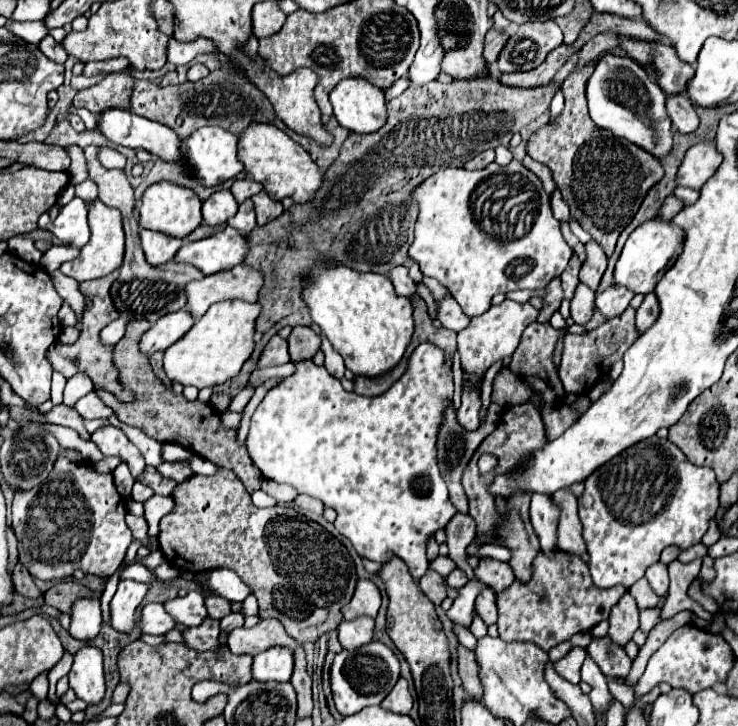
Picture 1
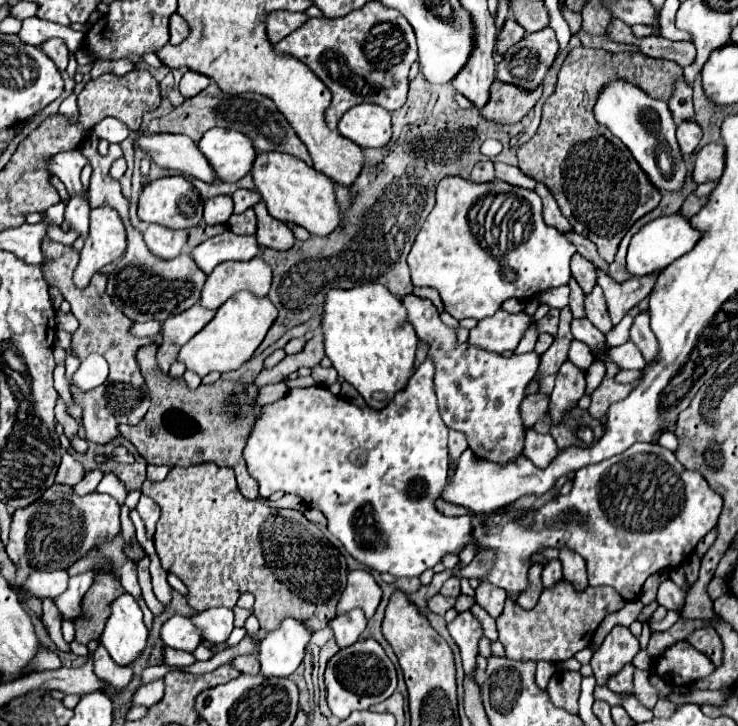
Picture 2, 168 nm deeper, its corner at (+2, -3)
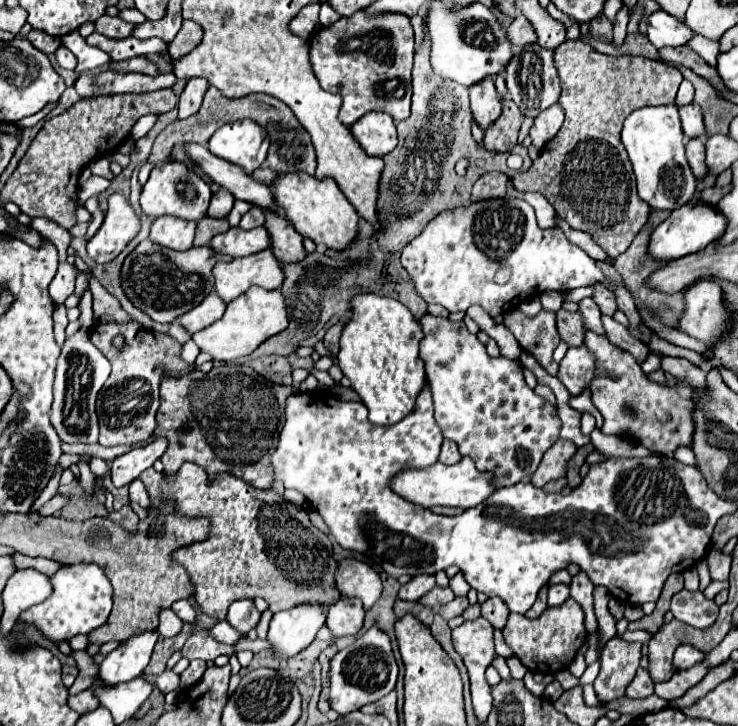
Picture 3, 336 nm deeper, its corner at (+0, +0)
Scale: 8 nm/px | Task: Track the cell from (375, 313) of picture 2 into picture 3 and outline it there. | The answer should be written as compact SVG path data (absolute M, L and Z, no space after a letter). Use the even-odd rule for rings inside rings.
M375 293L355 297L351 311L353 317L341 333L339 367L369 409L369 421L373 425L395 425L415 411L415 399L425 387L425 365L419 357L421 325L405 305Z

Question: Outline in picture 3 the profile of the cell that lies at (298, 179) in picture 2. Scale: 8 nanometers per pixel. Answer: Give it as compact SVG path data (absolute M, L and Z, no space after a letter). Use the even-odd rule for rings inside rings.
M293 173L287 177L279 175L271 191L279 209L285 211L295 231L299 231L303 237L309 237L317 245L321 243L327 249L345 251L359 235L359 215L355 213L355 207L347 201L347 197L341 193L341 189L335 185L335 181L319 181L315 177L307 177L307 173Z

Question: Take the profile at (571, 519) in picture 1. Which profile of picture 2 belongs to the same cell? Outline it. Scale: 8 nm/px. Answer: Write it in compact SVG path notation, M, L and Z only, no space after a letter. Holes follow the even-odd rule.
M567 546L559 550L559 560L563 564L563 578L573 582L579 590L585 588L587 586L587 566L585 566L585 560L577 552L569 550Z

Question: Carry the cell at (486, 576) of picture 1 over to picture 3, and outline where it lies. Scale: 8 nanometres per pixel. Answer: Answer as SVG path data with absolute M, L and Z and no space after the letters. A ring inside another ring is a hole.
M491 597L485 603L481 603L481 615L495 629L503 629L507 623L507 617L509 617L509 609L507 609L507 605L503 605L503 601L499 601L497 597Z

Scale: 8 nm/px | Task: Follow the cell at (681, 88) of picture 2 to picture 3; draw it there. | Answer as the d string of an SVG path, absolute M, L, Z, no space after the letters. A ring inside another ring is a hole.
M695 103L685 105L685 109L679 109L679 115L681 115L683 133L687 135L687 139L705 137L705 123L703 123L703 113L699 105Z

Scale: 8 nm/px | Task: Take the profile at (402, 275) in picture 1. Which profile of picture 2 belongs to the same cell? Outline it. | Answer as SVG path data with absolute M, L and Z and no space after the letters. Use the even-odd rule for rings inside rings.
M415 294L401 296L401 304L407 310L409 322L413 324L417 336L431 344L429 356L435 360L435 390L439 398L439 412L449 428L467 434L469 448L491 462L507 462L523 452L525 426L519 416L519 404L525 398L525 388L533 380L539 368L539 354L513 354L501 356L495 352L485 352L481 348L455 344L455 328L445 326L439 320L437 308L431 300L419 298Z

